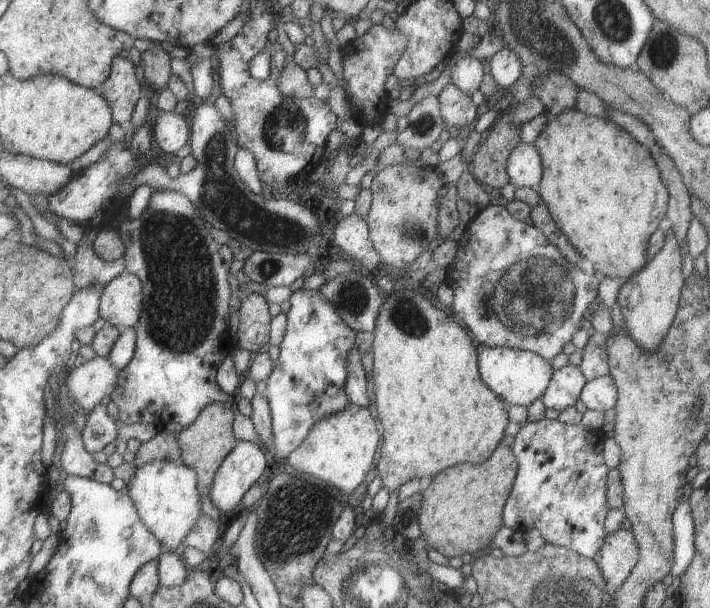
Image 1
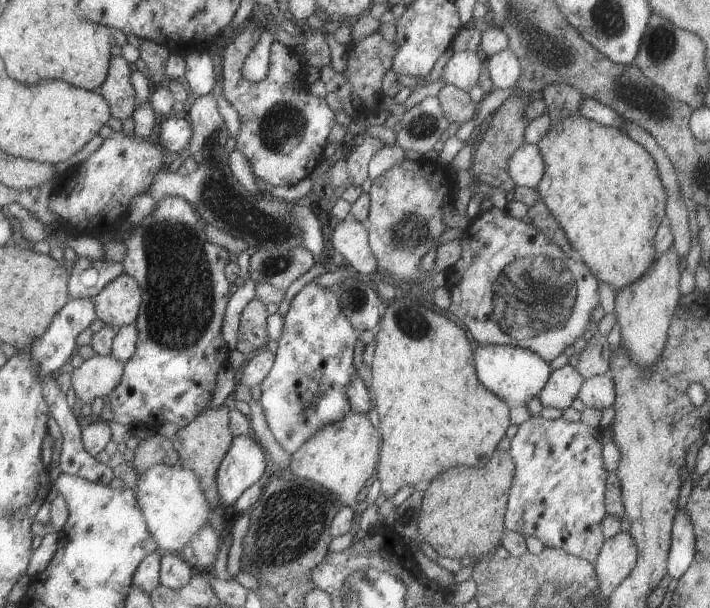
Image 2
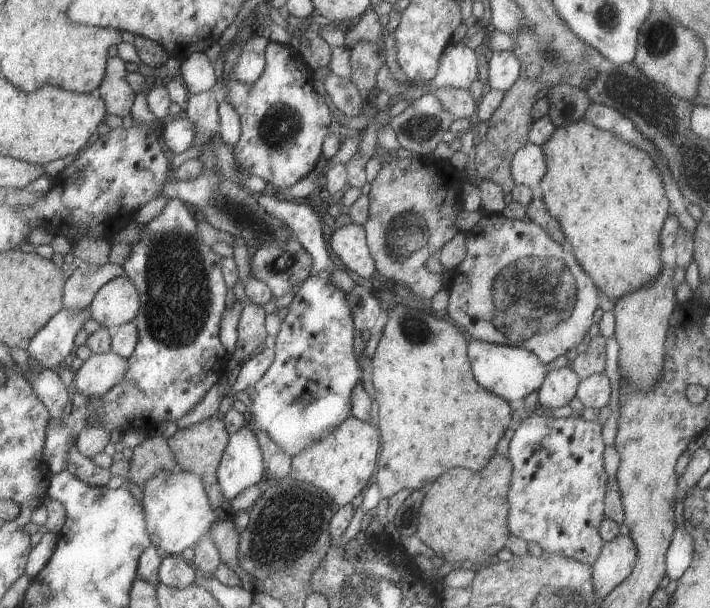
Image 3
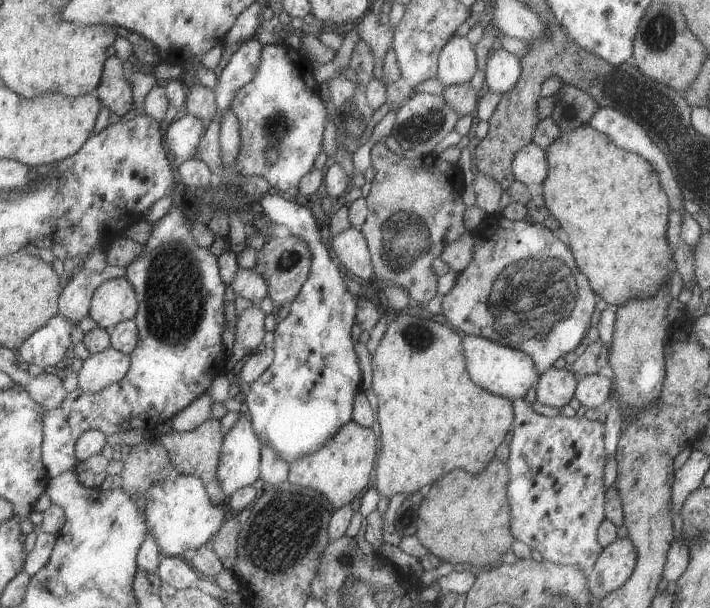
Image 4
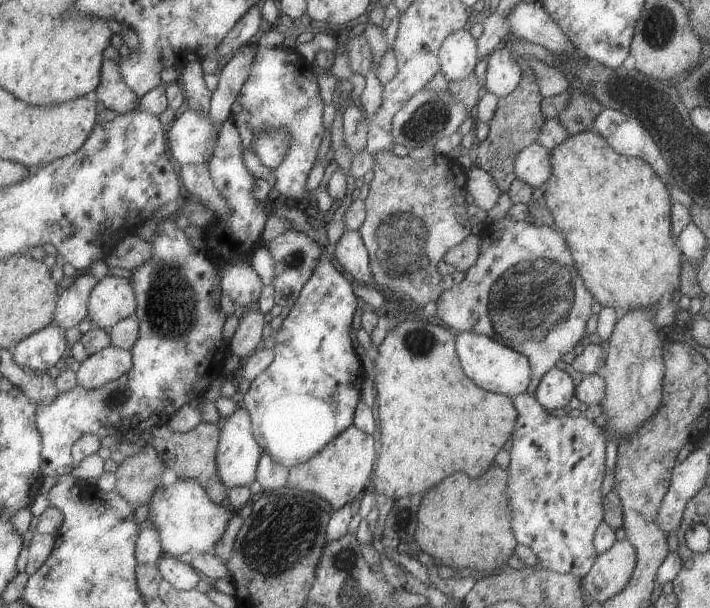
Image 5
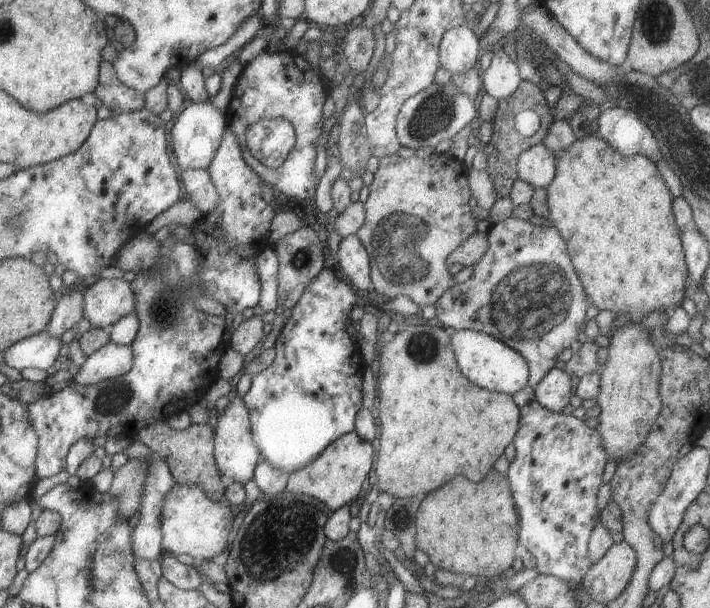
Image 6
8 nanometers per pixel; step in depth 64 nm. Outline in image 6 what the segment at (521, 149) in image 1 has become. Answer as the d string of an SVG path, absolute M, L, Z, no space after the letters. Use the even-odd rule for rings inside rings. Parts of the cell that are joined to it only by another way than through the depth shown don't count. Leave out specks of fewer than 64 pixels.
M541 143L534 144L519 154L516 160L518 178L534 189L543 189L553 180L555 154Z

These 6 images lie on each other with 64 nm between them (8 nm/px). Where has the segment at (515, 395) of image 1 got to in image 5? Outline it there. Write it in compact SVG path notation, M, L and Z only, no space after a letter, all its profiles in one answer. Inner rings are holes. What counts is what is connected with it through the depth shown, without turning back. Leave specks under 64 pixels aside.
M465 331L457 336L457 352L465 373L477 386L481 386L482 390L505 394L512 398L528 389L532 378L528 359L511 347L505 347L493 338Z

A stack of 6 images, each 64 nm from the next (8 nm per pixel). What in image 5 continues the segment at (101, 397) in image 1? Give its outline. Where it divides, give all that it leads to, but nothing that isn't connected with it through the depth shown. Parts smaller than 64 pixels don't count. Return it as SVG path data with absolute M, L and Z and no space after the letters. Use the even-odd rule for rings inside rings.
M109 346L90 356L76 372L77 384L93 390L107 382L124 379L133 370L134 357L131 350Z

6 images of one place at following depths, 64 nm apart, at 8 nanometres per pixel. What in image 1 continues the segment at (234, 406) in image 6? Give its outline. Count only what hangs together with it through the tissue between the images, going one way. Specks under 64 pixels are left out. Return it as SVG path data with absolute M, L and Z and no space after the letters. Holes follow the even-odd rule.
M239 440L235 450L225 458L211 490L212 503L220 519L233 518L233 510L242 505L245 494L267 470L267 454L260 444Z

